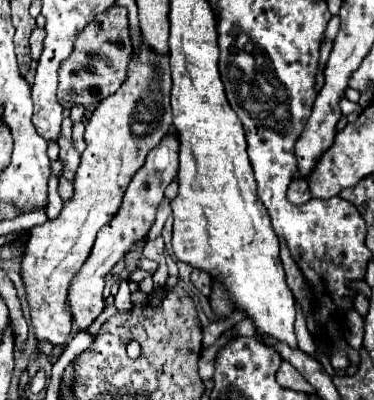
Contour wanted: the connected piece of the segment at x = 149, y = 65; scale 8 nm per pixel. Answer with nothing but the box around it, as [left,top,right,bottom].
[21,37,173,345]

